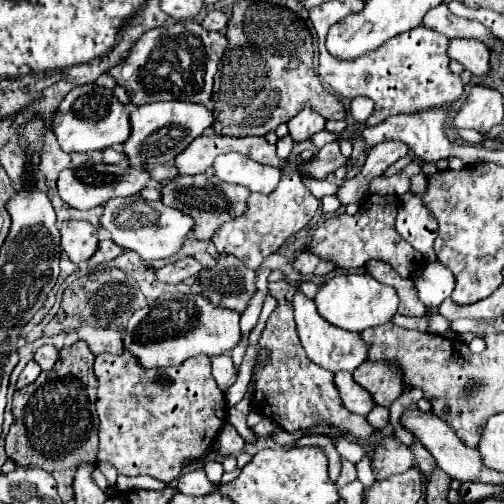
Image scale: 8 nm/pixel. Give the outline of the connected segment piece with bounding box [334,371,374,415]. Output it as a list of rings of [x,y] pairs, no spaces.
[[[348,371],[334,373],[334,385],[348,411],[352,411],[356,415],[368,415],[368,411],[374,407],[370,393],[364,391],[364,387],[360,387],[358,383],[354,383],[352,373],[348,373]]]

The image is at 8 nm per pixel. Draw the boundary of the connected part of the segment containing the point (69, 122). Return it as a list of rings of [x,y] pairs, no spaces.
[[[92,83],[72,89],[62,99],[52,119],[52,131],[56,133],[58,143],[66,153],[88,153],[102,151],[112,145],[122,145],[130,135],[130,121],[124,111],[124,105],[112,95],[112,89],[104,89]]]

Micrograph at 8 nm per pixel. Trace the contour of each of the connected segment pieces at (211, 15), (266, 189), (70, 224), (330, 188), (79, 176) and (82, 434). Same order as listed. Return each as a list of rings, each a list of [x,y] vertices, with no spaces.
[[[208,11],[208,15],[202,19],[202,27],[206,29],[206,31],[224,31],[226,29],[226,23],[228,23],[228,17],[226,17],[226,13],[222,13],[222,11]]]
[[[238,153],[218,155],[212,169],[218,179],[248,187],[252,193],[262,193],[262,195],[272,193],[280,181],[280,169],[260,165],[248,159],[246,155],[238,155]]]
[[[64,221],[62,223],[62,249],[72,263],[86,263],[98,249],[98,229],[88,221]]]
[[[305,179],[305,186],[319,200],[327,195],[335,195],[339,186],[328,181]]]
[[[84,163],[76,169],[66,169],[60,173],[58,177],[58,195],[60,199],[74,209],[92,209],[98,207],[102,203],[106,203],[112,197],[128,197],[128,195],[136,195],[142,187],[146,187],[150,181],[150,175],[142,169],[134,169],[134,167],[124,167],[124,165],[106,165],[106,163]]]
[[[76,341],[72,347],[60,349],[58,361],[50,371],[42,371],[34,383],[14,391],[12,397],[14,423],[6,435],[6,453],[16,465],[36,465],[52,473],[64,503],[72,499],[70,485],[76,467],[82,461],[96,463],[98,417],[94,403],[98,379],[92,363],[94,355],[88,351],[86,343]]]

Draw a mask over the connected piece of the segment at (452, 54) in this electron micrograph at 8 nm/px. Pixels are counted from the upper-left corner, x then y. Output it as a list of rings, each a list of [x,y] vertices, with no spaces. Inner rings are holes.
[[[452,39],[448,43],[448,57],[462,63],[474,75],[490,73],[490,51],[478,39]]]

